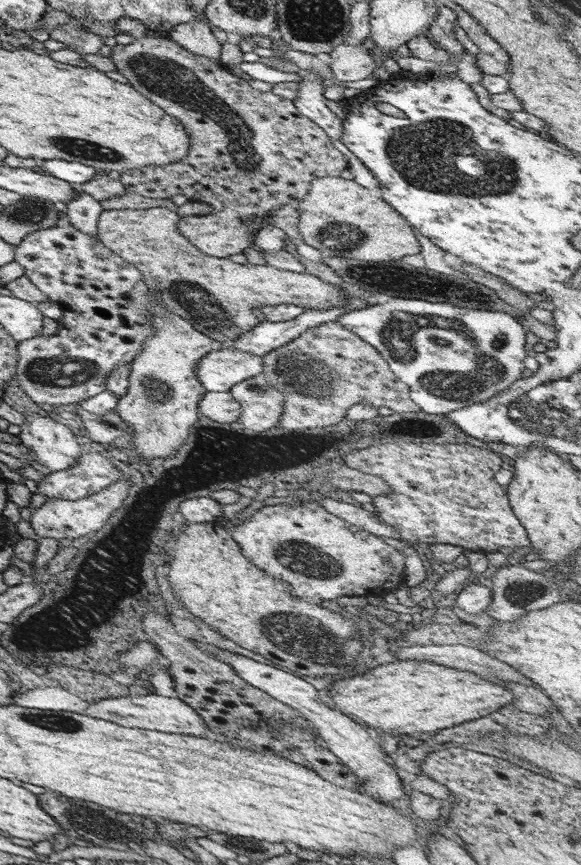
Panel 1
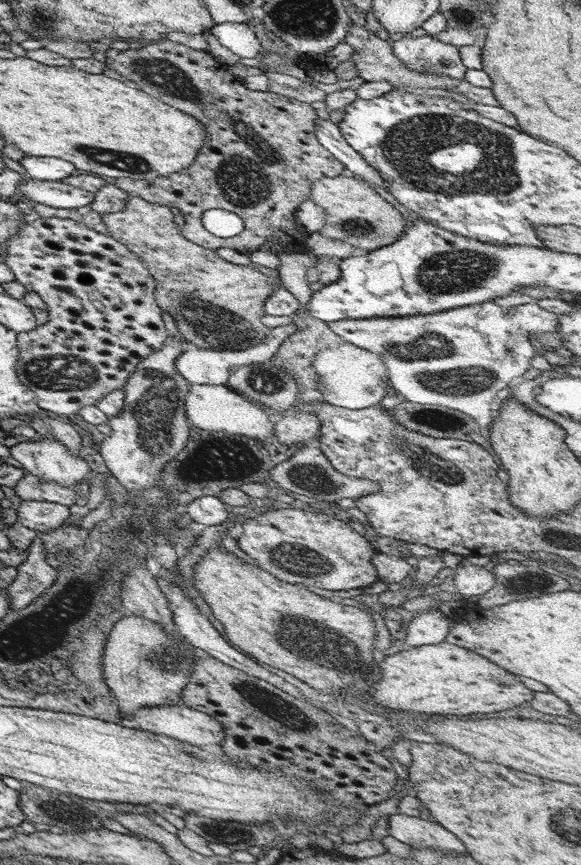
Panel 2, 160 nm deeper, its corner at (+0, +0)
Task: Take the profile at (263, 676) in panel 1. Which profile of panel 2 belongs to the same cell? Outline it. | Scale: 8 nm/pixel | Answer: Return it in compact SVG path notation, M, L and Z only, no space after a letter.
M159 581L159 587L160 590L163 591L165 600L167 601L169 610L171 611L174 628L177 633L179 633L179 636L181 636L189 646L193 646L193 648L201 650L207 656L216 658L219 662L222 662L227 666L232 666L233 668L247 673L252 677L265 681L269 680L271 675L274 675L257 665L254 661L251 661L249 657L245 657L244 654L240 654L237 650L231 648L231 646L229 646L221 636L219 636L215 629L211 627L211 623L207 621L205 615L202 615L197 610L197 607L195 607L191 599L184 595L183 591L178 586L171 584L171 582L166 584Z

